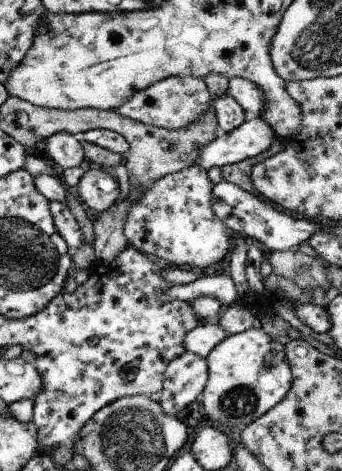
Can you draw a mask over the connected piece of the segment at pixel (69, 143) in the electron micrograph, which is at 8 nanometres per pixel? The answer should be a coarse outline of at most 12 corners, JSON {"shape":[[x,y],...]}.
{"shape":[[61,132],[46,142],[57,170],[80,166],[81,138]]}

